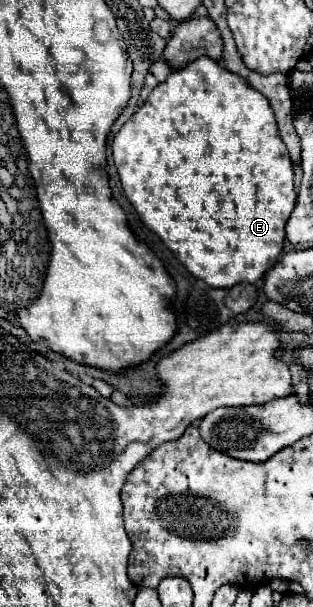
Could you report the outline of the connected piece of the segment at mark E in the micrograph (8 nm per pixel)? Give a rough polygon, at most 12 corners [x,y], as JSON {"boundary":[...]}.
{"boundary":[[204,58],[114,136],[190,274],[276,264],[294,170],[260,92]]}

